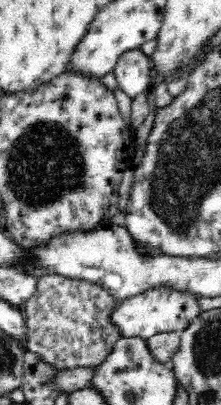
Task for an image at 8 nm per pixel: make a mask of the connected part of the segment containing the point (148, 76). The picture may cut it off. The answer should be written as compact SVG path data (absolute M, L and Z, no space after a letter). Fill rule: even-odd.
M131 49L121 54L116 61L115 77L120 87L129 98L140 93L149 93L154 78L151 57L141 49Z

